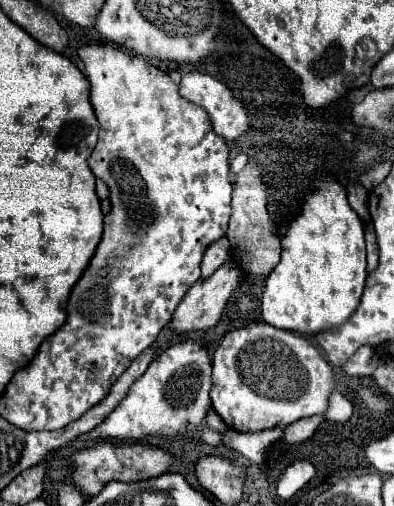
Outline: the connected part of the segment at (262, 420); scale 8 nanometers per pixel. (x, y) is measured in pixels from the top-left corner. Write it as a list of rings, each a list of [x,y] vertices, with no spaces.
[[[259,314],[247,318],[245,326],[227,332],[213,354],[213,388],[211,388],[213,410],[221,416],[221,420],[229,428],[237,432],[257,432],[275,428],[279,424],[287,426],[293,420],[323,414],[327,410],[327,398],[333,386],[335,386],[333,370],[311,340],[297,336],[295,332],[265,324],[259,318]]]

